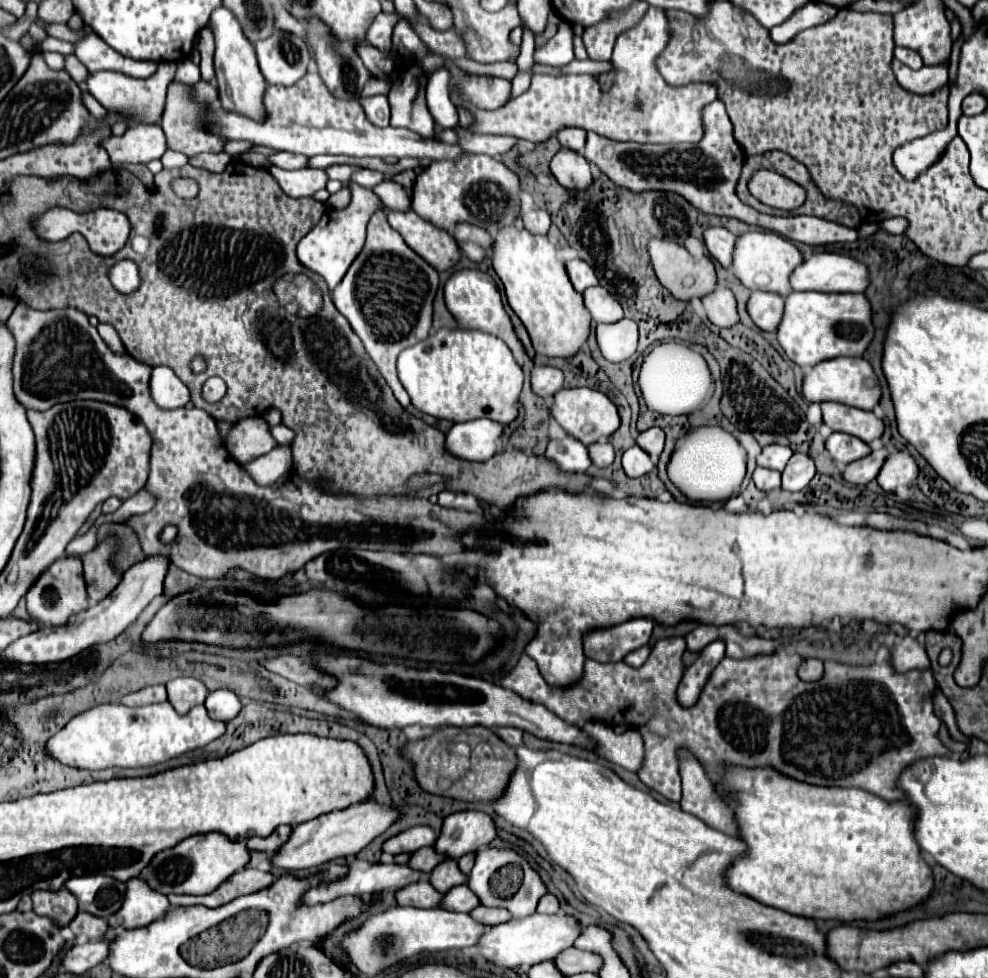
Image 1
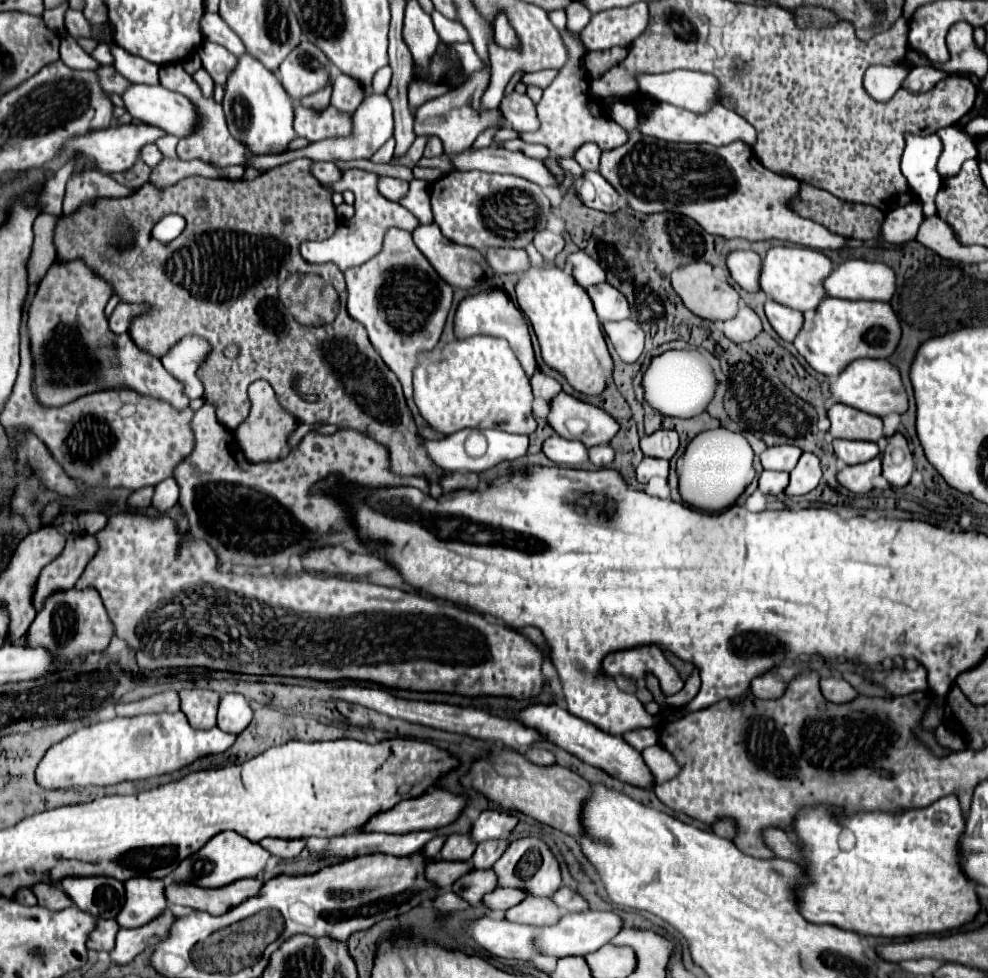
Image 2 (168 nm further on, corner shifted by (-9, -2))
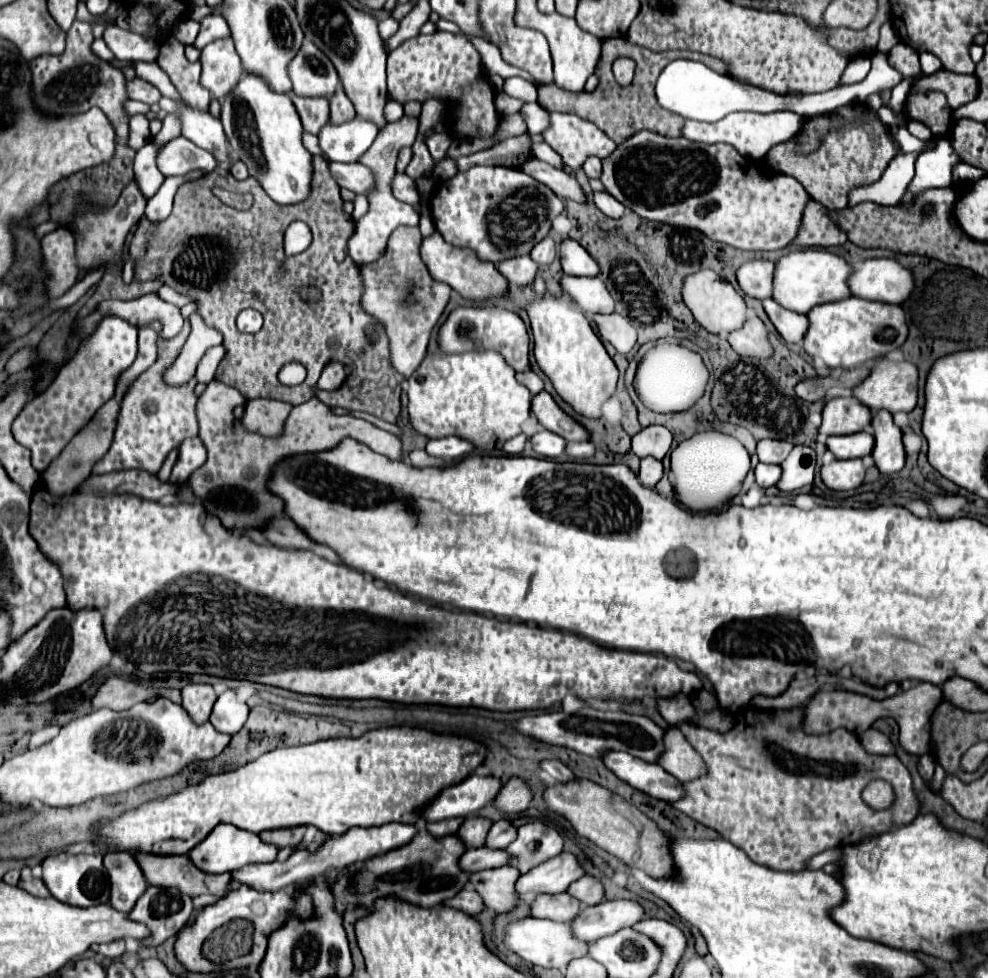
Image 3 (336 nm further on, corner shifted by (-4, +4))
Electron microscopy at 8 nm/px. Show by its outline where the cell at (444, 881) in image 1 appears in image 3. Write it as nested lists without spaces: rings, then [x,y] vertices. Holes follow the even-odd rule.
[[[511,865],[497,867],[497,869],[485,869],[479,873],[469,875],[469,885],[481,895],[487,909],[495,913],[511,911],[515,905],[515,881],[519,877],[519,871]]]

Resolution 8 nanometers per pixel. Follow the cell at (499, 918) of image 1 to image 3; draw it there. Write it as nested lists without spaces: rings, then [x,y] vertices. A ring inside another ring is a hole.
[[[559,893],[559,895],[539,895],[535,897],[535,901],[531,901],[531,917],[543,917],[543,919],[551,919],[551,921],[573,921],[579,913],[579,909],[583,909],[583,905],[577,901],[575,907],[575,899],[569,897],[567,893]]]

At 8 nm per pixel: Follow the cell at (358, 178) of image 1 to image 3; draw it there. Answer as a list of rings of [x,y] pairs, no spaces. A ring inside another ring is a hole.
[[[397,173],[391,181],[391,191],[395,195],[395,199],[409,203],[409,205],[417,205],[419,203],[419,195],[417,195],[417,185],[411,177],[407,177],[405,173]]]

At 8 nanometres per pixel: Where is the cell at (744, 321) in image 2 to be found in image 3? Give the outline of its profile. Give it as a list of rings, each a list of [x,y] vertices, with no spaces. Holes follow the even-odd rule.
[[[749,313],[741,329],[735,329],[727,335],[727,341],[739,355],[767,359],[773,353],[769,339],[767,339],[767,329],[763,321],[753,313]]]

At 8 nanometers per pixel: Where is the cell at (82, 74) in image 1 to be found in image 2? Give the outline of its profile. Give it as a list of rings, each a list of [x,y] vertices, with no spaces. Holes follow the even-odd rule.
[[[100,67],[98,71],[98,77],[100,77],[100,85],[102,89],[106,89],[108,93],[116,93],[116,95],[122,95],[128,87],[130,87],[130,81],[126,77],[122,77],[118,71],[114,71],[114,67]]]

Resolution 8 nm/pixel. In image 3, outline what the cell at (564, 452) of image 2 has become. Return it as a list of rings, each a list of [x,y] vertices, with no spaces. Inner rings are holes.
[[[539,431],[531,437],[531,443],[533,443],[533,449],[541,455],[541,457],[549,457],[549,459],[555,459],[559,455],[565,453],[565,439],[551,433],[551,431]]]

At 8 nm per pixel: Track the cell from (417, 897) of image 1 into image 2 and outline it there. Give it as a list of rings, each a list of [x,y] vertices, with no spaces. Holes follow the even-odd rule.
[[[444,893],[444,895],[438,895],[438,899],[434,901],[434,907],[438,911],[462,911],[462,909],[468,909],[470,905],[460,897],[460,895],[454,895],[454,893]]]

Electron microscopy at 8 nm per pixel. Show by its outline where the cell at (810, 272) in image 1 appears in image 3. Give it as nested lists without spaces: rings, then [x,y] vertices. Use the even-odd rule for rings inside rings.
[[[865,259],[853,267],[847,285],[851,295],[883,303],[901,303],[913,289],[911,273],[893,259]]]

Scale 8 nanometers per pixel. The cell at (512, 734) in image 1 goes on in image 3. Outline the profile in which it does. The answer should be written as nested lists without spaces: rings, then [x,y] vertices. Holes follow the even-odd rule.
[[[543,759],[541,763],[541,769],[547,771],[555,781],[569,781],[573,777],[573,773],[569,771],[569,767],[565,767],[561,761],[557,759]]]

